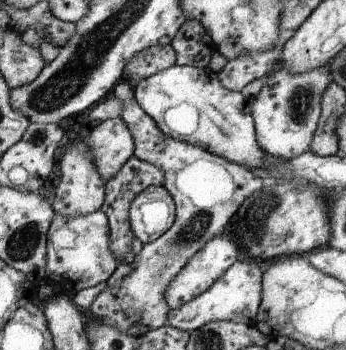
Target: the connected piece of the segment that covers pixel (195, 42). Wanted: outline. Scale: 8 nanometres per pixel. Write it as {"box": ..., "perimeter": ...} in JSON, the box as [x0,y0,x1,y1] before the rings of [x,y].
{"box":[172,20,217,68],"perimeter":[[[187,20],[172,42],[177,53],[177,65],[207,68],[217,51],[216,44],[200,20]]]}

